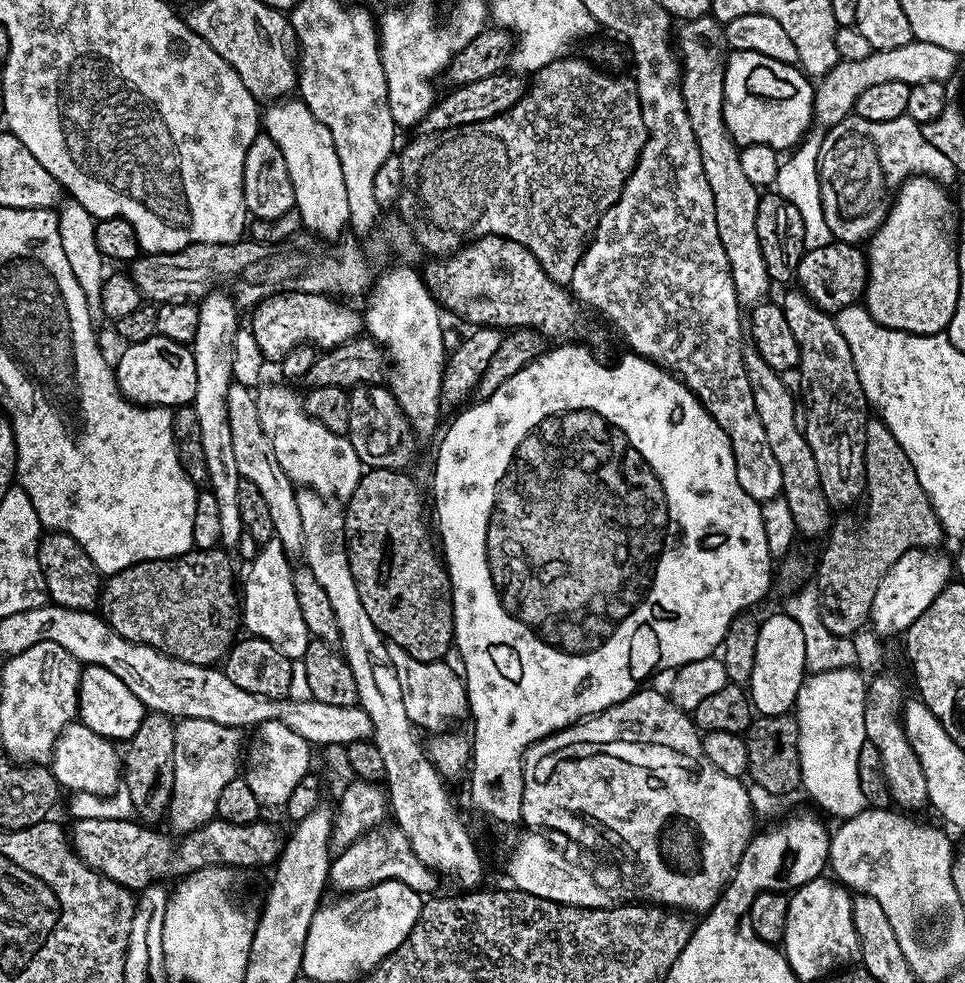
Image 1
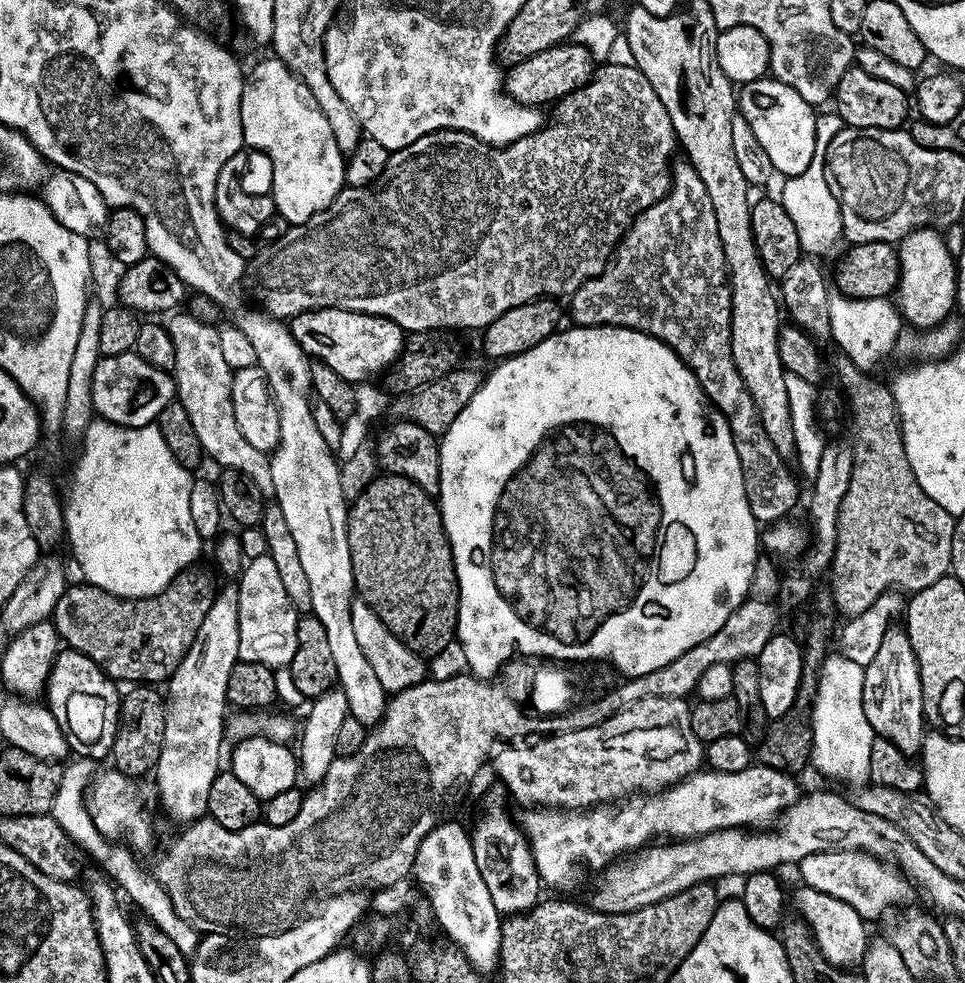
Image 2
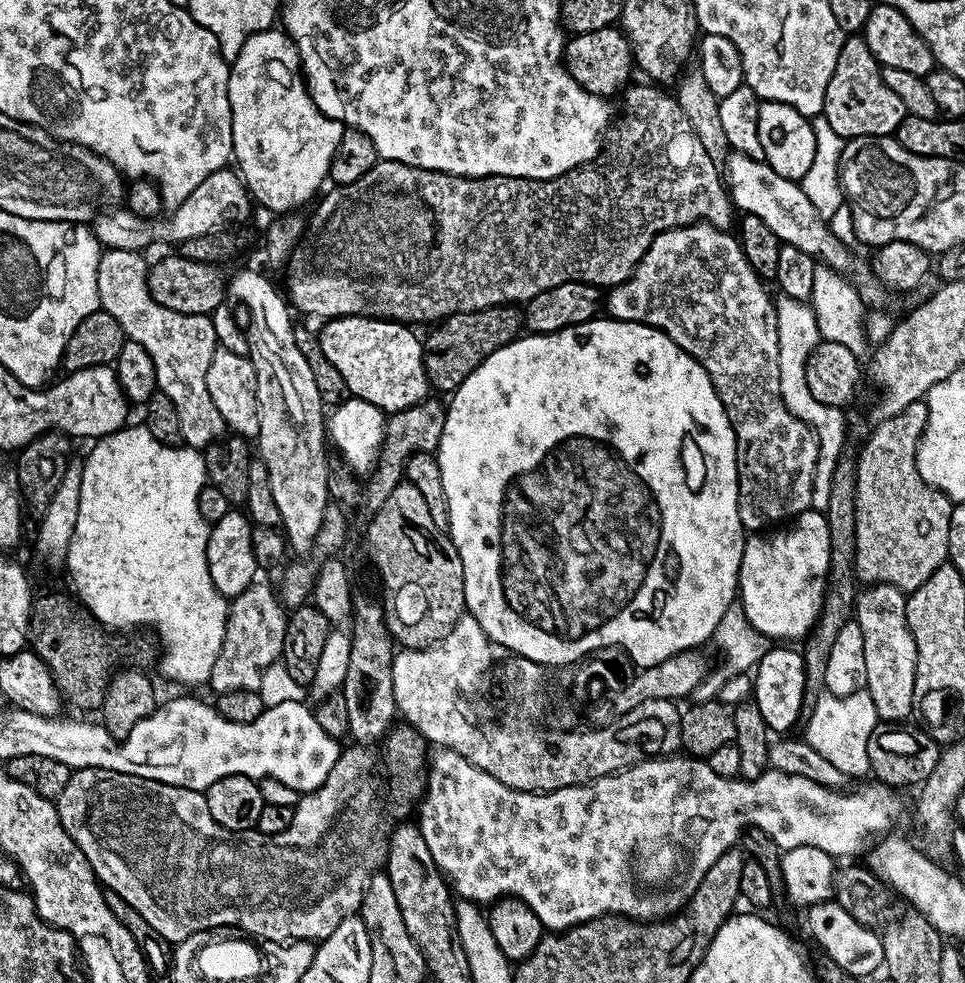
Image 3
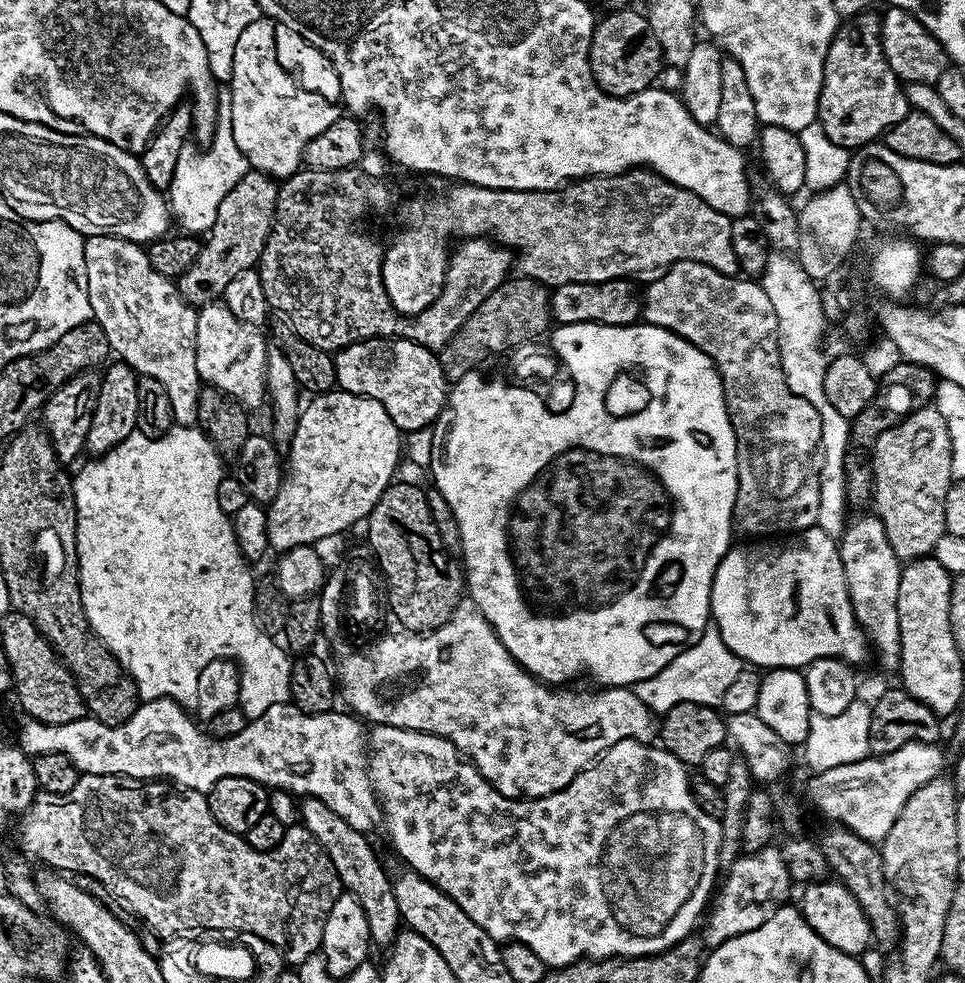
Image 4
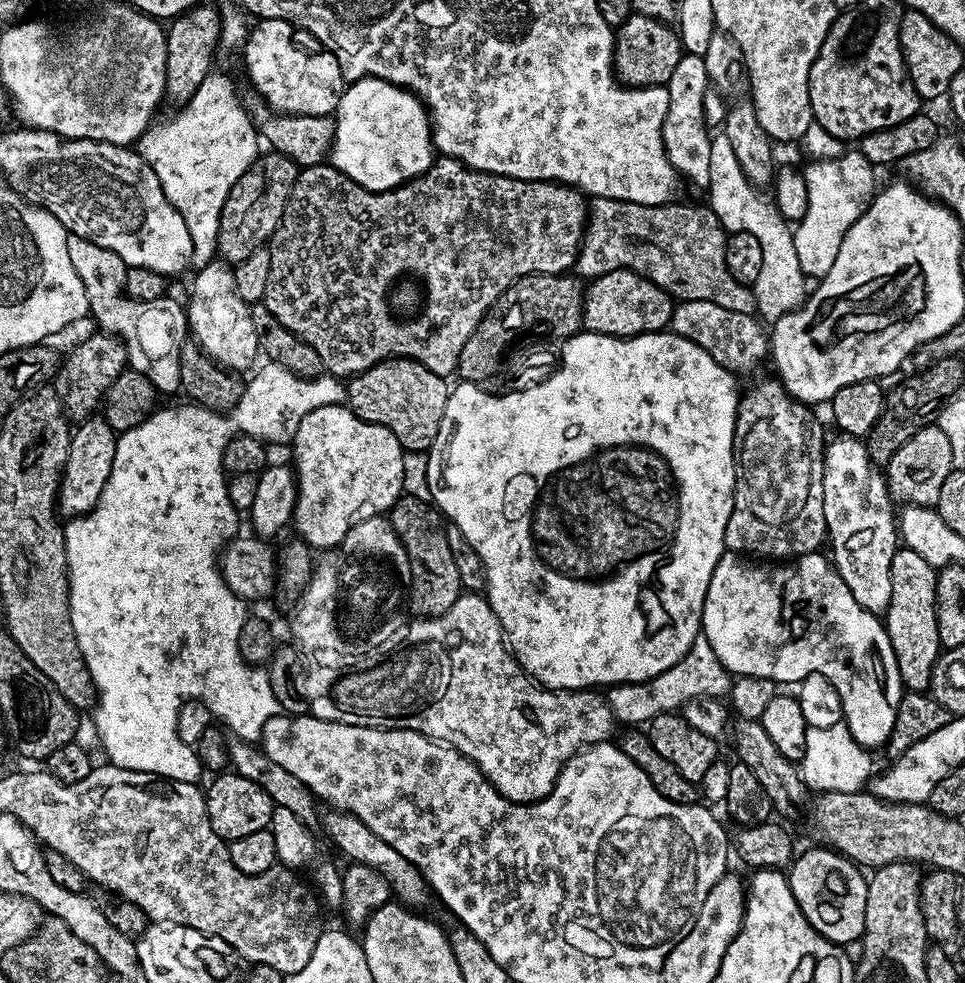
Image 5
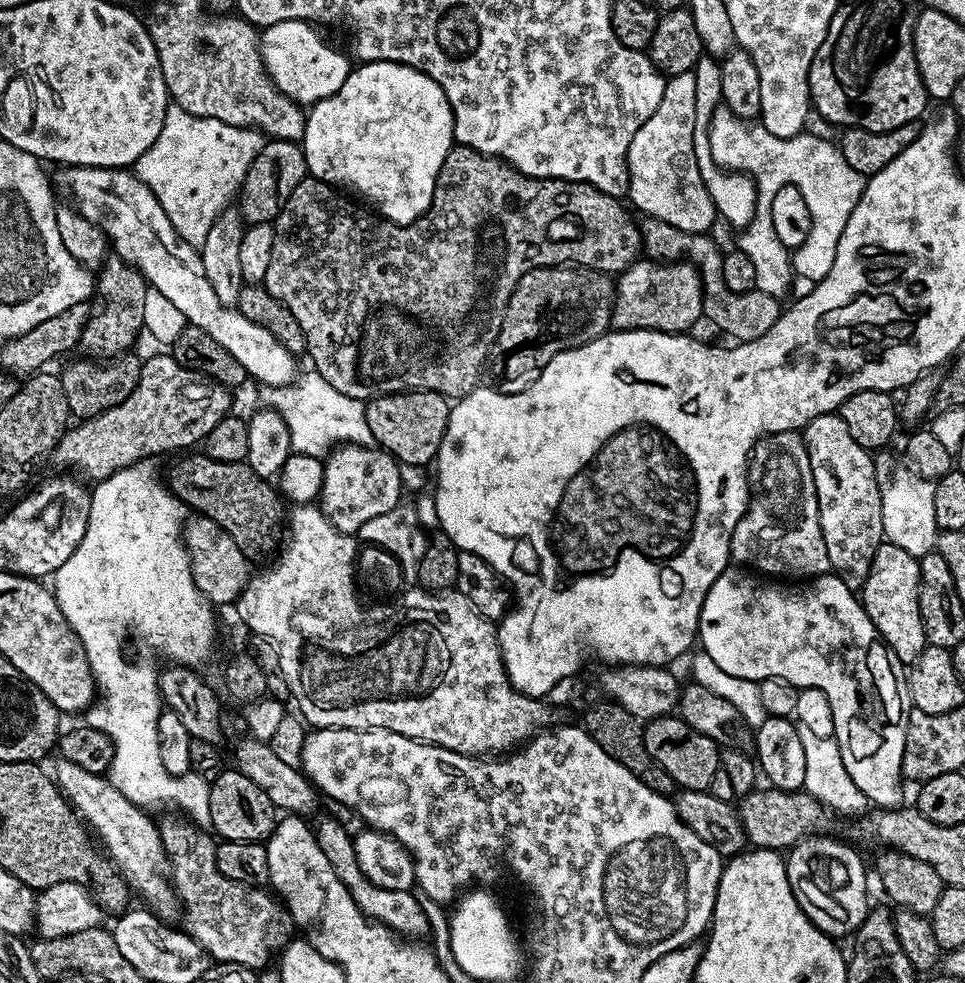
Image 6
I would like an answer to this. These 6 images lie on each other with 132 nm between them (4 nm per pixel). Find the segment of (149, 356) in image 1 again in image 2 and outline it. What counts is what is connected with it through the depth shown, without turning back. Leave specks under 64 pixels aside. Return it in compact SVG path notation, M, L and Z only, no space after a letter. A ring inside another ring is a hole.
M136 351L101 356L92 379L92 410L99 419L123 428L156 424L162 410L177 399L176 382L171 371L151 364Z

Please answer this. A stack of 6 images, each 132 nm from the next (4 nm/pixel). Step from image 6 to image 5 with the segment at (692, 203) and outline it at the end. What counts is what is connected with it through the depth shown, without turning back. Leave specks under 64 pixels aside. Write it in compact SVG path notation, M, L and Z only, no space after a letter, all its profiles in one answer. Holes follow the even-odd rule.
M681 55L674 74L667 82L668 109L664 119L662 138L668 161L681 177L693 180L704 188L712 176L712 140L708 137L709 125L704 122L704 99L710 91L706 62L703 56Z

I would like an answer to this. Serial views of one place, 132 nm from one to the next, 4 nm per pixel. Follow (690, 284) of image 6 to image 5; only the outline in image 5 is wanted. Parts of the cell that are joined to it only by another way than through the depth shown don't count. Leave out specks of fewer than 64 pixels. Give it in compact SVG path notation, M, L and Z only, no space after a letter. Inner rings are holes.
M610 270L610 274L595 277L584 289L583 327L603 336L627 338L646 332L665 331L672 323L674 298L642 274Z

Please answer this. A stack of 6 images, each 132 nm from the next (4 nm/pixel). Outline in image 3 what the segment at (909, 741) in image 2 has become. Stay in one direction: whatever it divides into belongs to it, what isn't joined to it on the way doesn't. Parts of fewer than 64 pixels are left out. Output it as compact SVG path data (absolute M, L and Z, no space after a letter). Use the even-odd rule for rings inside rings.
M870 584L864 587L861 587L859 591L856 593L856 611L854 613L854 623L860 627L862 630L862 642L864 643L864 661L866 662L866 682L868 683L866 691L870 694L870 698L874 698L874 710L876 711L877 717L881 721L884 722L904 722L907 721L909 718L908 715L913 715L914 709L917 707L918 704L918 697L914 694L914 678L916 677L916 663L918 662L918 654L916 653L916 643L914 642L914 634L910 630L910 626L906 622L906 606L908 605L908 601L906 599L905 593L901 592L900 589L895 588L894 586L890 586L889 584Z

